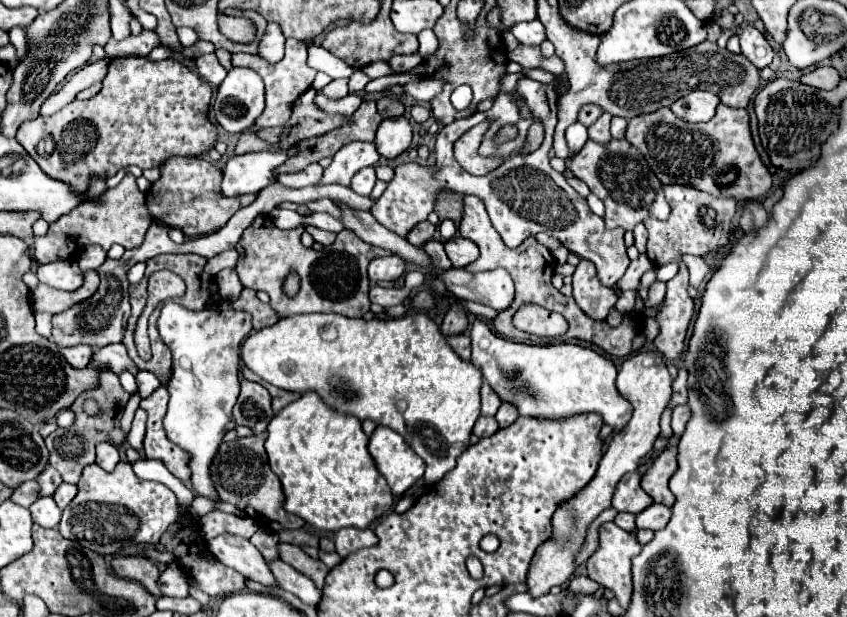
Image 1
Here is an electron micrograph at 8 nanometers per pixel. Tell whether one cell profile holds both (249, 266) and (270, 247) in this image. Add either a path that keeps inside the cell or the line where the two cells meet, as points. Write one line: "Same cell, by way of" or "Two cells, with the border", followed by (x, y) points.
Same cell, by way of (261, 260)

